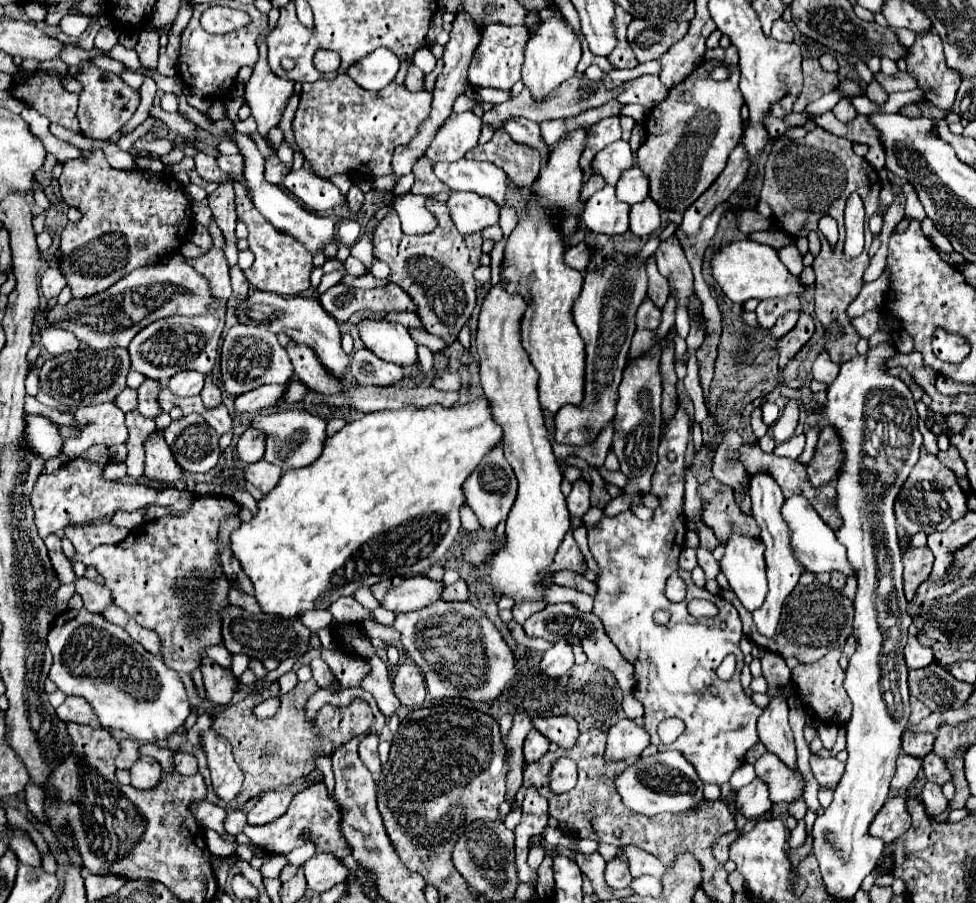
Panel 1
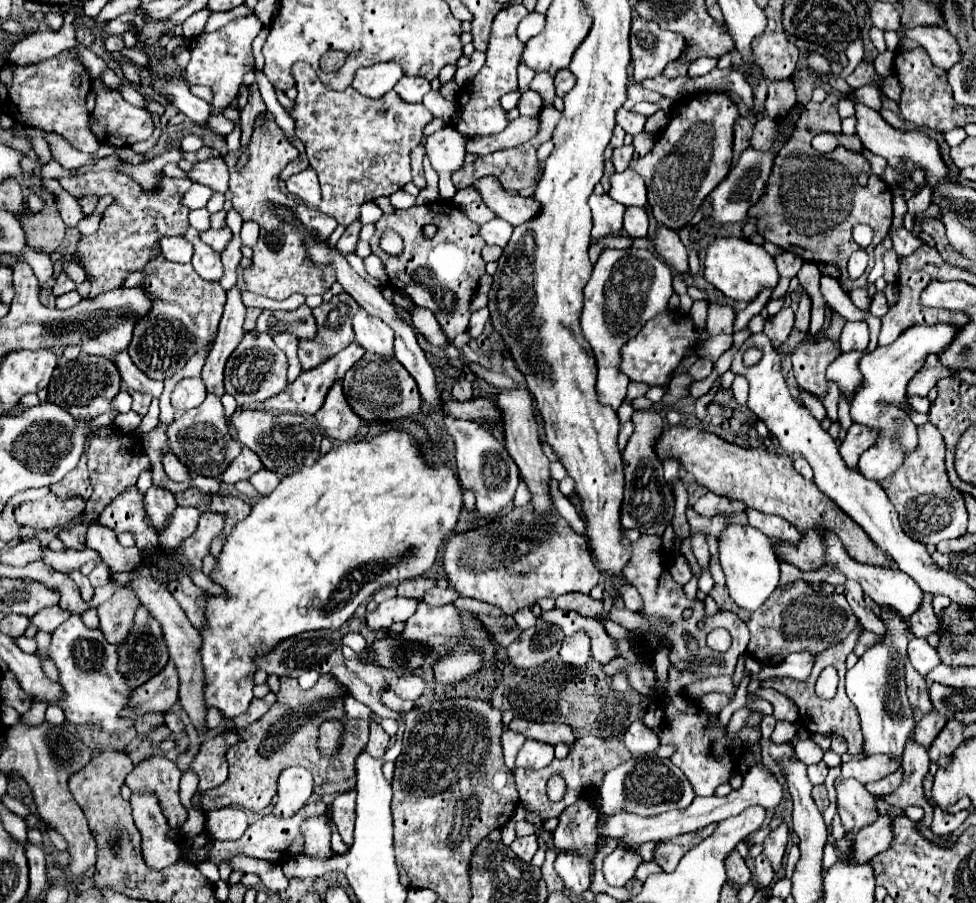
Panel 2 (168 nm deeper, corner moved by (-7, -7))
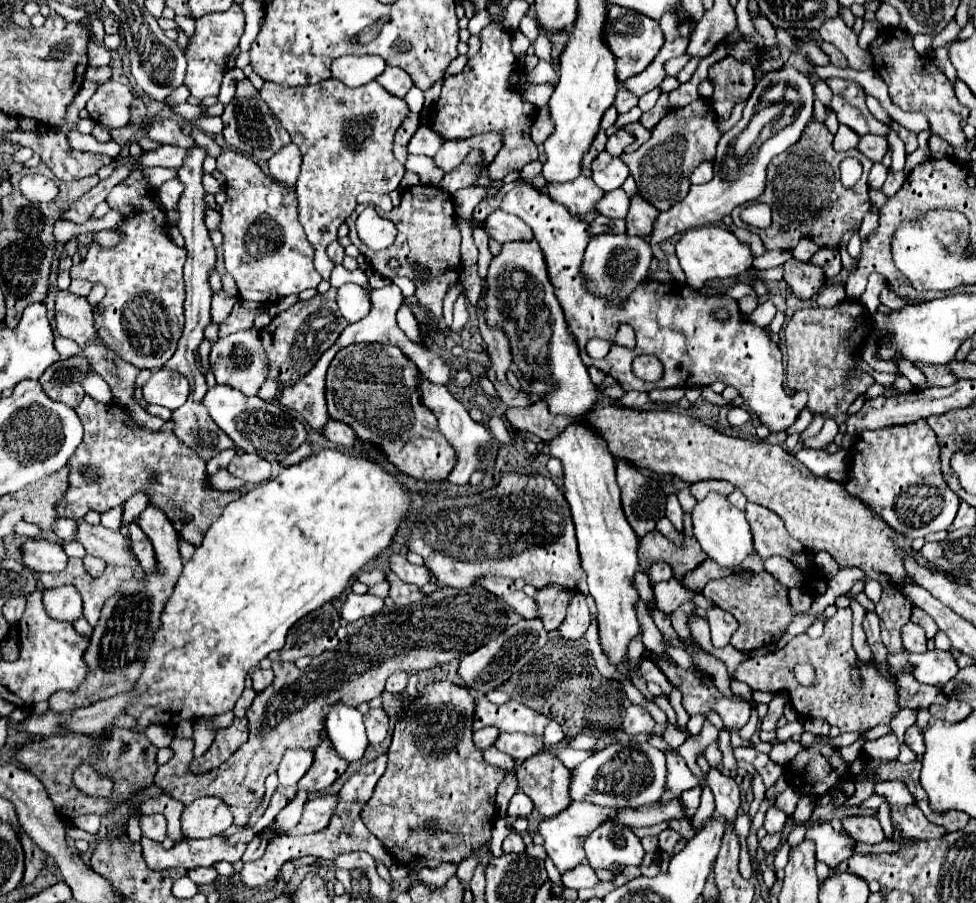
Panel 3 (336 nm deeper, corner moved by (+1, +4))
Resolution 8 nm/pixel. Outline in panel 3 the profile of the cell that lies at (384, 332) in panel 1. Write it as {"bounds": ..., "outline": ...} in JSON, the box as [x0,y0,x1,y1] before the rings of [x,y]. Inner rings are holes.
{"bounds":[338,283,370,323],"outline":[[[346,283],[338,289],[338,307],[348,323],[356,323],[370,313],[370,297],[360,285]]]}

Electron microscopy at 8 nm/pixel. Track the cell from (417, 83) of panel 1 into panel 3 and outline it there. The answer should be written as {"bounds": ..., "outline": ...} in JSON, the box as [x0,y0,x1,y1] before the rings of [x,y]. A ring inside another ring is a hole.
{"bounds":[376,67,414,97],"outline":[[[386,67],[386,71],[380,77],[376,77],[376,81],[388,93],[392,93],[396,97],[404,97],[410,91],[410,87],[414,85],[412,77],[404,69],[398,69],[398,67]]]}

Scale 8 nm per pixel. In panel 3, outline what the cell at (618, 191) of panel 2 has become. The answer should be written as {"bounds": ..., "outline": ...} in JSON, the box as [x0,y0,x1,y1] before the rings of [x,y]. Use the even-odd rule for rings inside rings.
{"bounds":[592,151,630,191],"outline":[[[602,151],[596,157],[596,161],[592,163],[592,179],[604,191],[622,187],[622,183],[628,179],[628,175],[630,175],[628,165],[620,157],[612,157],[606,151]]]}

